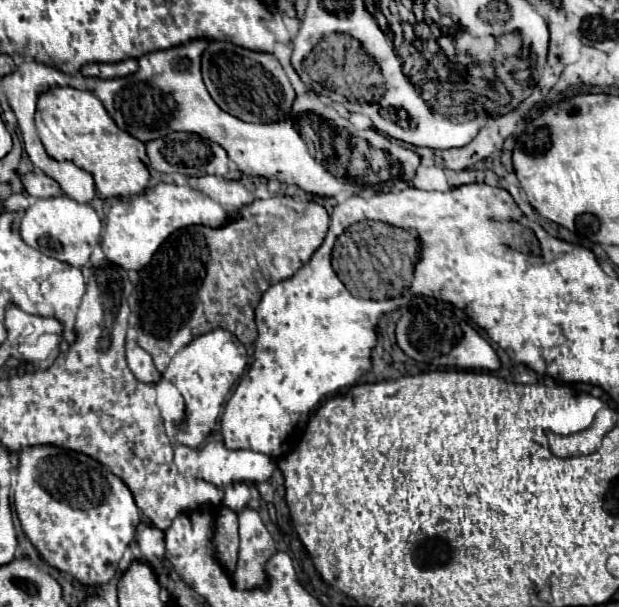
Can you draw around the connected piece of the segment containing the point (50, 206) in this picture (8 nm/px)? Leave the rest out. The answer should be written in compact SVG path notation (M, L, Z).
M67 196L35 200L21 218L21 240L45 256L57 258L69 266L85 266L89 262L91 250L101 240L101 220L89 204L79 204Z

